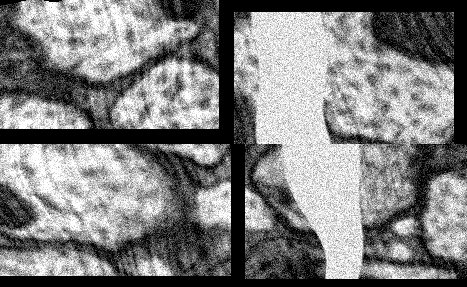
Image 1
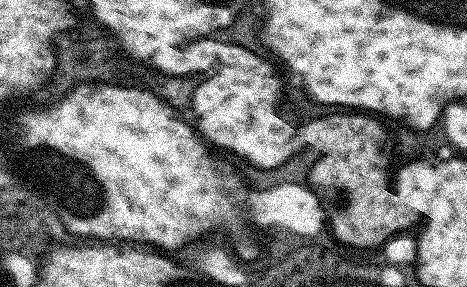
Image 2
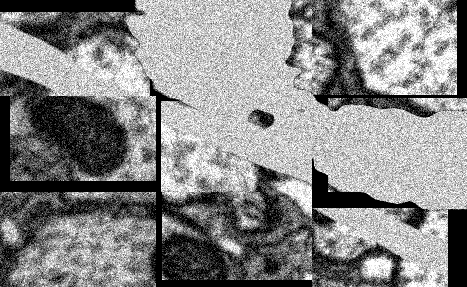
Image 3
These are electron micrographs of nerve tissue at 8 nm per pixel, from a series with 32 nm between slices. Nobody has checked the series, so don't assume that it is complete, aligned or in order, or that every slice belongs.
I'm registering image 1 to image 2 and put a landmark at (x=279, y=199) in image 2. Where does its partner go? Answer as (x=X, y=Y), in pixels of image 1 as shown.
(x=222, y=196)

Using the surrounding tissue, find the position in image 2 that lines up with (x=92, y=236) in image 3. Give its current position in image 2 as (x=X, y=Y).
(x=106, y=273)

